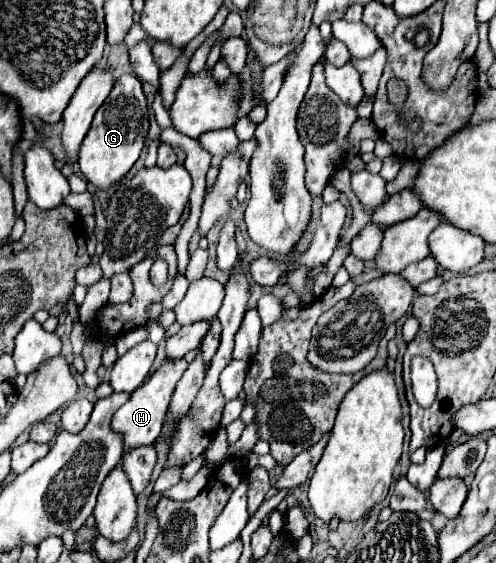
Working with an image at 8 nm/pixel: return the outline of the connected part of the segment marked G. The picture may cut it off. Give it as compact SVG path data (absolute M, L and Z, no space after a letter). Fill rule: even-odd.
M123 74L121 78L115 80L111 94L97 110L93 124L81 144L77 162L85 180L97 190L107 190L109 186L119 182L141 156L147 132L149 132L149 114L141 82L135 74Z

